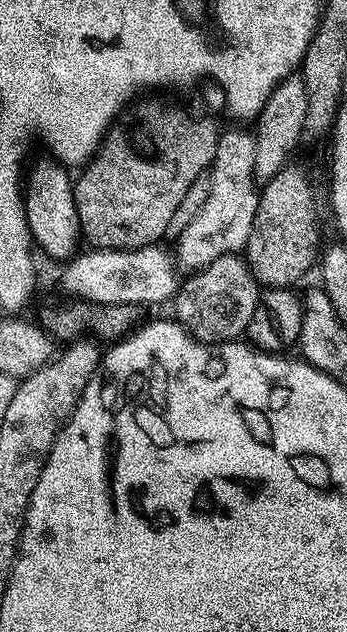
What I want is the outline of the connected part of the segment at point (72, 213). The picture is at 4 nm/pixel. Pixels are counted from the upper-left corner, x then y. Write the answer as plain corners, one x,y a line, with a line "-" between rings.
45,158
36,160
31,167
29,164
28,174
24,179
24,202
30,238
37,250
39,247
48,258
69,261
79,250
78,243
80,244
82,234
80,217
76,213
72,175
57,159

